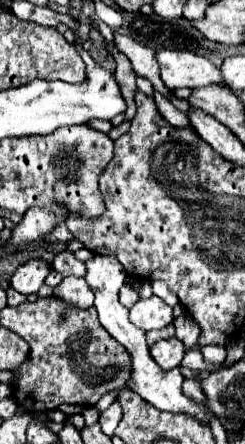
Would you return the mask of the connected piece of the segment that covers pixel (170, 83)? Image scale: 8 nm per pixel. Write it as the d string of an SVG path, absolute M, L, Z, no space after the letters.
M161 50L157 52L157 62L161 68L161 80L169 90L177 88L203 88L217 84L229 88L223 74L207 58L189 50Z

